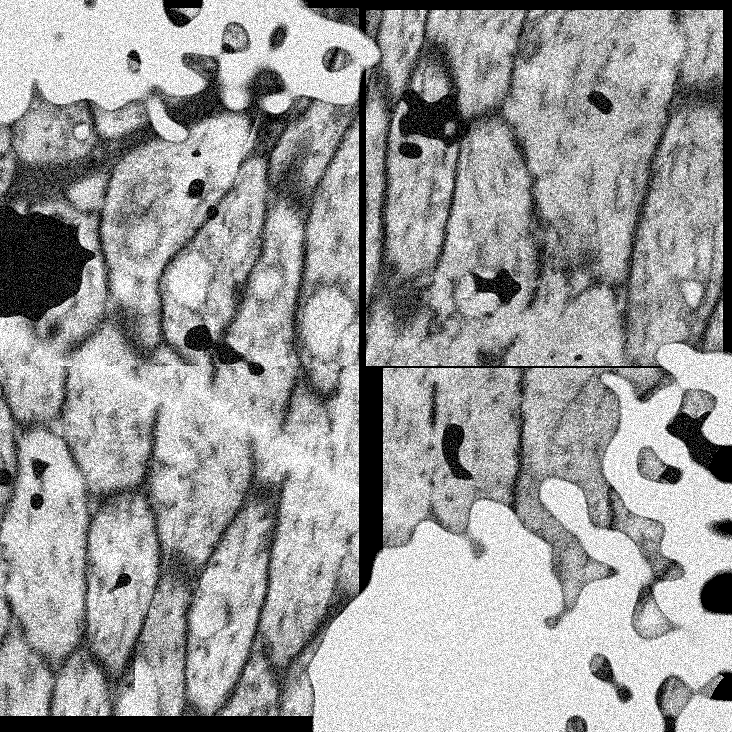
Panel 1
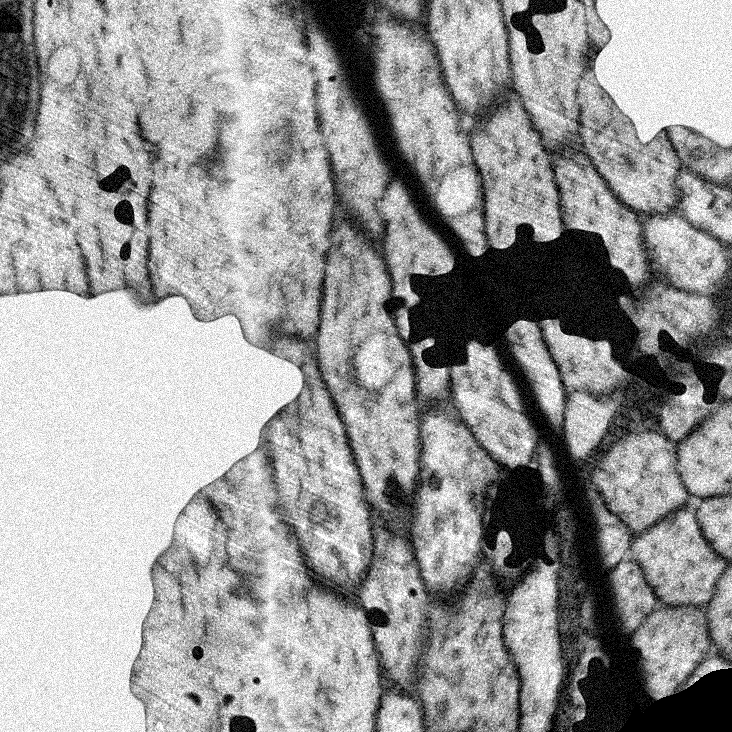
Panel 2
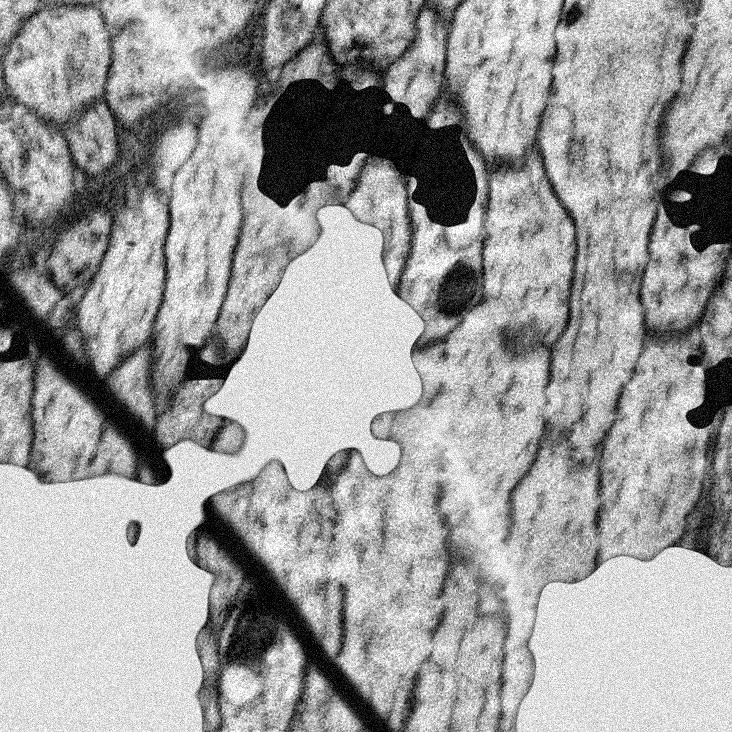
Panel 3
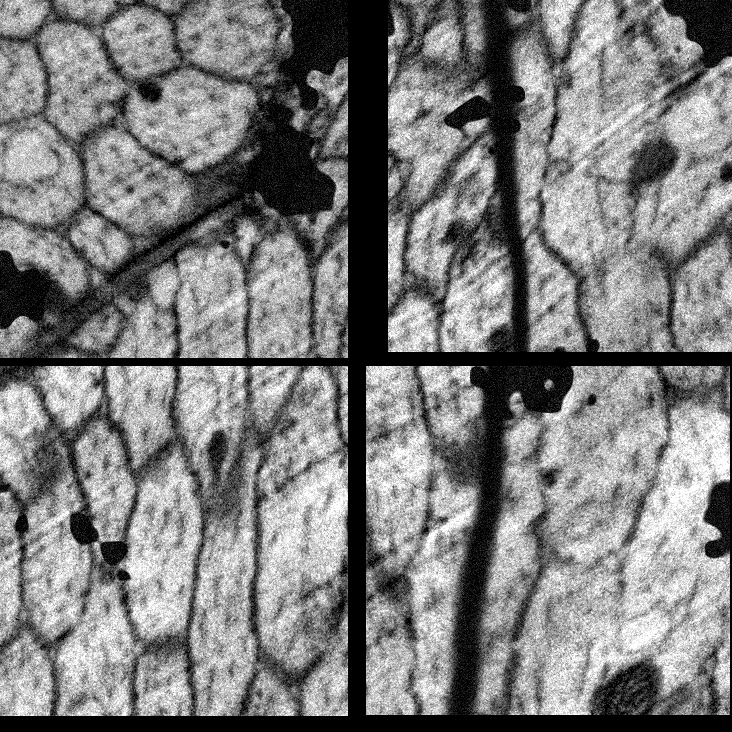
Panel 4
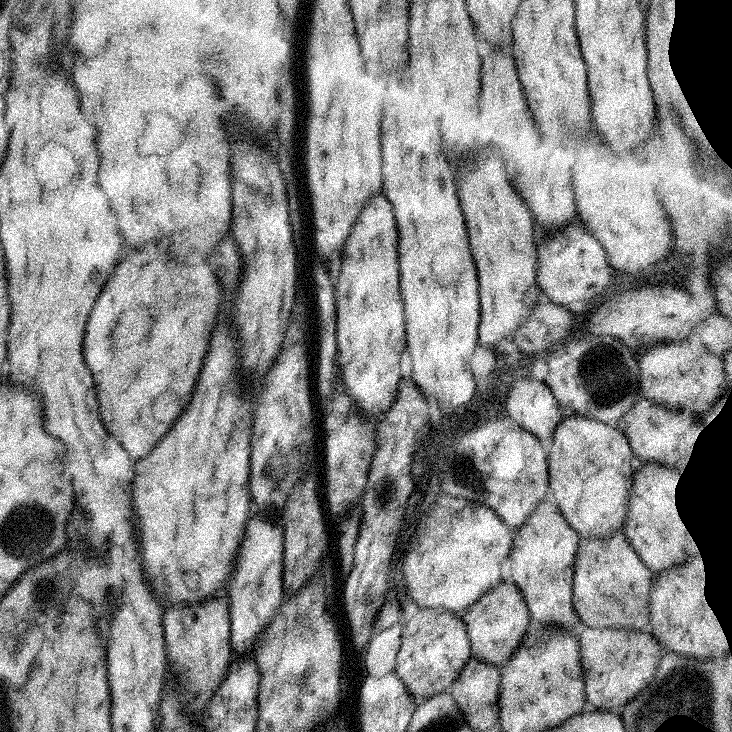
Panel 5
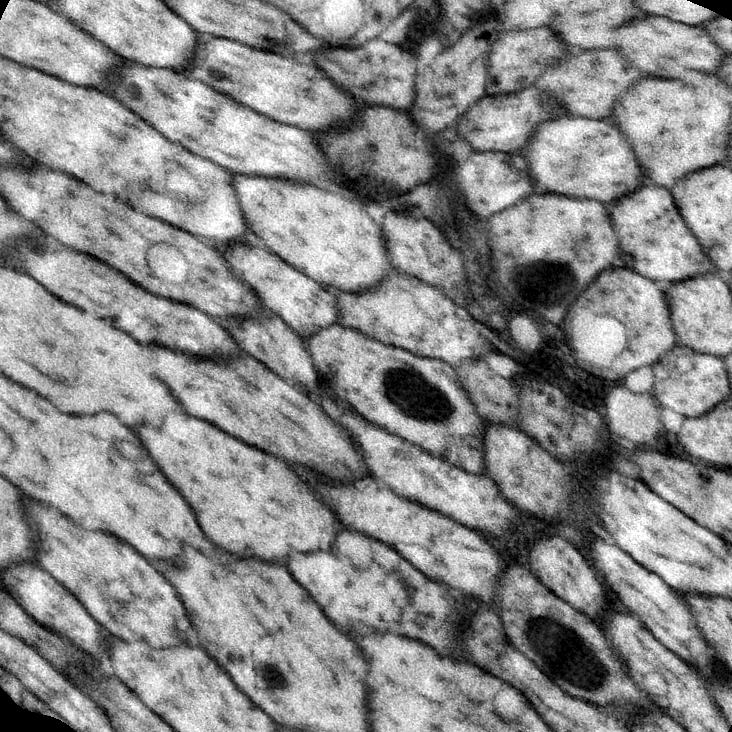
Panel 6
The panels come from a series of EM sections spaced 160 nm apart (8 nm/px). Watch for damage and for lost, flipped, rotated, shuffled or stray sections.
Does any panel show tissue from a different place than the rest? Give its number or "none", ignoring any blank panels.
none

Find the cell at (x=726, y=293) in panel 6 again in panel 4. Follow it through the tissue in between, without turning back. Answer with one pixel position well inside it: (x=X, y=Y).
(x=140, y=39)

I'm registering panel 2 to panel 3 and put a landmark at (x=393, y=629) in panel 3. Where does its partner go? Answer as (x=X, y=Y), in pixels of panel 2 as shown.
(x=251, y=20)

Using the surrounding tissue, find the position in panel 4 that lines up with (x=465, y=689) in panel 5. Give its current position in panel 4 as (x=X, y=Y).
(x=187, y=1)

